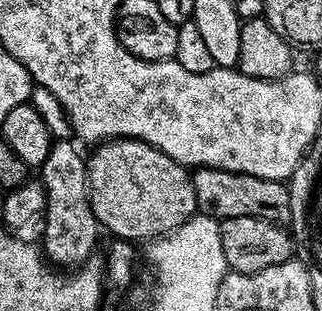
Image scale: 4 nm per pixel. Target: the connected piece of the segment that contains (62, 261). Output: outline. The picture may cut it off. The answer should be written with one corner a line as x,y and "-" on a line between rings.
70,141
55,142
48,153
48,161
40,168
40,182
46,189
46,222
40,243
45,258
58,269
74,269
85,263
95,254
94,246
100,234
96,213
92,213
90,204
86,159
72,144

